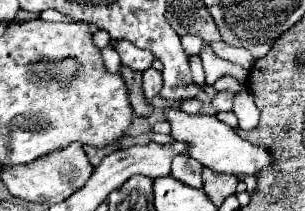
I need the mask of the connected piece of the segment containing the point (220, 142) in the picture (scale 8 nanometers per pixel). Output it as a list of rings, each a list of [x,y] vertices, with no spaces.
[[[163,108],[163,114],[167,122],[171,124],[171,138],[187,144],[189,146],[187,154],[199,160],[205,168],[211,168],[221,174],[253,174],[255,176],[265,166],[273,164],[273,156],[267,148],[261,148],[243,140],[235,130],[231,130],[227,124],[217,120],[215,116],[187,114],[175,108]]]

